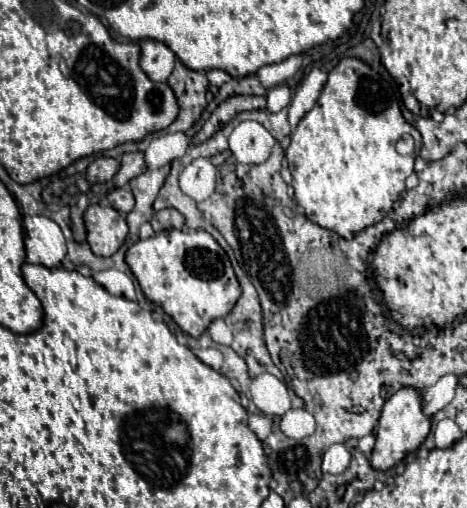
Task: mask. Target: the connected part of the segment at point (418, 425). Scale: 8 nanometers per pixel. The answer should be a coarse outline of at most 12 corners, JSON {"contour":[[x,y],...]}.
{"contour":[[402,387],[382,407],[374,469],[386,471],[430,433],[422,391]]}

